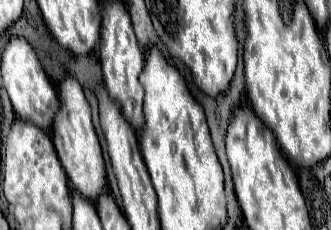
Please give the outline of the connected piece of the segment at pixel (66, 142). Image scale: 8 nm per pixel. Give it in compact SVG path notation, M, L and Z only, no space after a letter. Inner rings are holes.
M65 76L59 84L59 112L53 122L53 144L59 154L59 160L67 172L67 178L75 192L79 192L89 202L97 202L101 194L107 192L107 176L105 176L105 160L101 152L99 138L95 134L91 122L91 110L85 100L81 84L73 76Z

